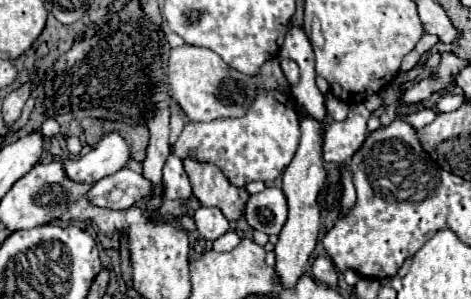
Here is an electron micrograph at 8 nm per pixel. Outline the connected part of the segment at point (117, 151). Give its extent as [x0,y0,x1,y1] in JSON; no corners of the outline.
[64,133,132,183]

